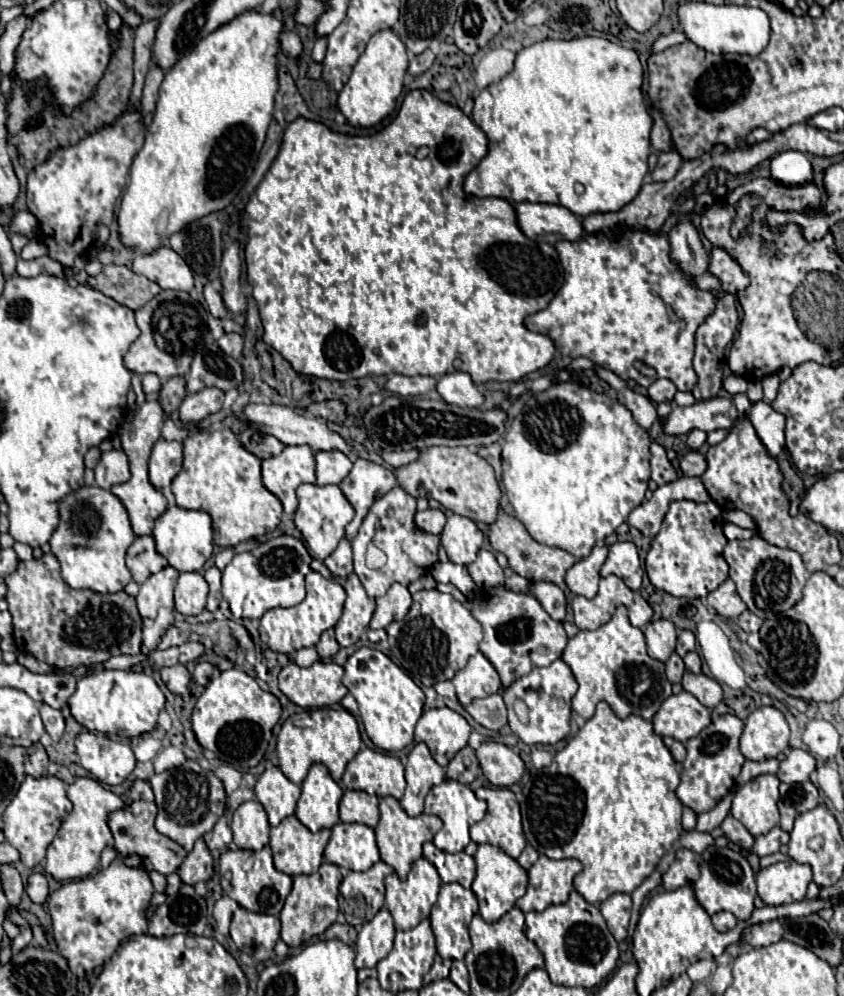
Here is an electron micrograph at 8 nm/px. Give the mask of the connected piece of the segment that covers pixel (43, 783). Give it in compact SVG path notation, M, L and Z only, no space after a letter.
M46 775L46 777L28 777L20 785L16 797L10 801L10 805L4 811L4 835L10 845L14 845L20 853L20 861L26 867L36 867L44 855L46 847L52 843L54 835L58 833L62 821L70 815L72 801L66 795L66 783L58 777Z

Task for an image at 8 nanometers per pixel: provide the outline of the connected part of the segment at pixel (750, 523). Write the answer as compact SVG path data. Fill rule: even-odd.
M734 509L734 511L722 511L722 519L728 521L728 523L734 523L738 527L756 527L754 519L748 513L738 511L738 509Z

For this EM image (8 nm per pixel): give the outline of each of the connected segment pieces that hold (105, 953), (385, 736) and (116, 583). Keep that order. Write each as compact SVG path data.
M116 857L108 869L80 881L64 883L48 899L48 913L54 925L58 951L68 959L74 975L82 977L98 965L108 963L116 947L132 935L146 933L146 909L152 899L152 881L142 867L128 867Z
M360 647L344 665L342 683L360 705L360 717L370 741L382 751L400 751L412 743L414 727L422 715L426 695L388 655Z
M96 485L82 487L62 501L60 525L50 537L52 553L58 557L64 581L74 589L116 593L124 589L132 575L126 567L126 549L134 543L128 513L120 499Z

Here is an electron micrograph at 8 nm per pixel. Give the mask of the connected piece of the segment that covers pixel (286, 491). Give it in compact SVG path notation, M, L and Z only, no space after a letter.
M286 447L280 455L262 461L262 481L284 505L290 517L296 513L296 487L316 481L316 459L310 447Z

